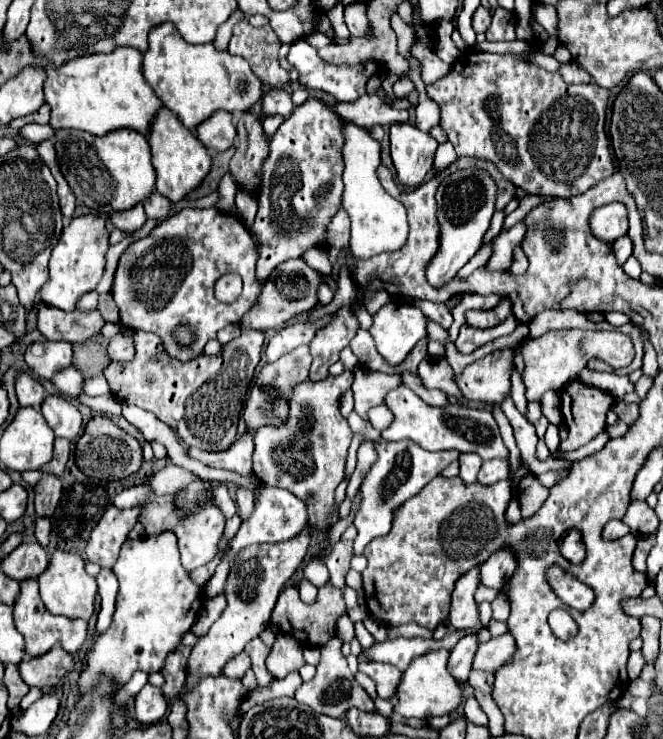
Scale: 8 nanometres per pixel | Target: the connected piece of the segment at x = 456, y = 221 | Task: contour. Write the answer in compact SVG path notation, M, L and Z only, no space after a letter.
M463 169L445 177L437 189L437 219L441 223L441 247L427 267L427 279L433 287L451 281L457 271L479 251L495 213L497 183L483 169Z

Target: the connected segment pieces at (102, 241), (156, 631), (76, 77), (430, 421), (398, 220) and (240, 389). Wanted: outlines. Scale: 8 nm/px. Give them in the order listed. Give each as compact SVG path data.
M89 213L71 219L71 223L63 229L57 247L53 249L53 265L49 267L51 279L41 289L39 299L61 311L73 311L79 297L93 291L101 281L107 247L109 247L109 223L103 215Z
M171 531L125 541L113 573L119 579L117 609L109 631L99 635L89 653L87 669L79 679L81 693L97 685L101 673L117 683L127 683L137 669L159 673L165 667L167 655L179 647L181 637L191 629L203 607L203 589L195 585L189 571L183 569L177 537Z
M117 47L117 51L109 55L89 55L81 59L67 61L63 67L55 67L43 59L37 63L45 65L47 81L45 81L45 101L51 105L51 127L53 129L81 129L95 137L103 137L109 131L117 129L133 129L143 135L149 135L151 123L155 115L163 107L161 99L155 95L153 87L143 77L143 55L133 51L133 47Z
M400 385L389 392L383 399L383 403L393 413L391 425L381 431L381 437L387 441L401 441L411 439L417 445L421 445L427 451L447 451L457 449L459 453L477 453L481 459L507 459L507 449L501 441L499 427L493 419L493 415L485 409L469 409L461 405L445 405L445 407L433 407L421 401L411 389Z
M347 123L343 127L343 207L351 217L351 251L359 259L371 259L381 253L399 251L407 243L409 223L405 215L405 207L387 195L377 179L379 159L379 143L371 137L371 133L363 127Z
M243 329L237 339L223 347L219 357L201 355L189 363L177 363L165 355L161 337L135 331L135 357L125 363L111 361L103 375L117 401L151 411L187 445L203 451L221 451L235 441L243 397L247 395L253 371L261 359L263 339L261 331Z

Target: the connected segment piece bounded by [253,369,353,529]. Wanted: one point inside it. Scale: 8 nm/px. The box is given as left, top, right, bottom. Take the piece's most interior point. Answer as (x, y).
(280, 459)

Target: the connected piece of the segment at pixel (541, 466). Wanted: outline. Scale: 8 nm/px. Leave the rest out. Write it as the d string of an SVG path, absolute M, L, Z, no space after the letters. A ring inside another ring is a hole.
M507 395L503 399L505 403L501 403L501 409L503 413L507 415L507 419L511 421L513 429L515 429L515 439L517 439L517 447L521 451L521 459L525 463L525 467L535 473L535 475L541 475L545 471L551 471L551 469L565 469L569 471L571 467L571 461L561 461L561 459L551 459L551 461L539 461L537 455L535 455L535 441L537 441L537 435L535 435L535 427L517 411L513 399Z

